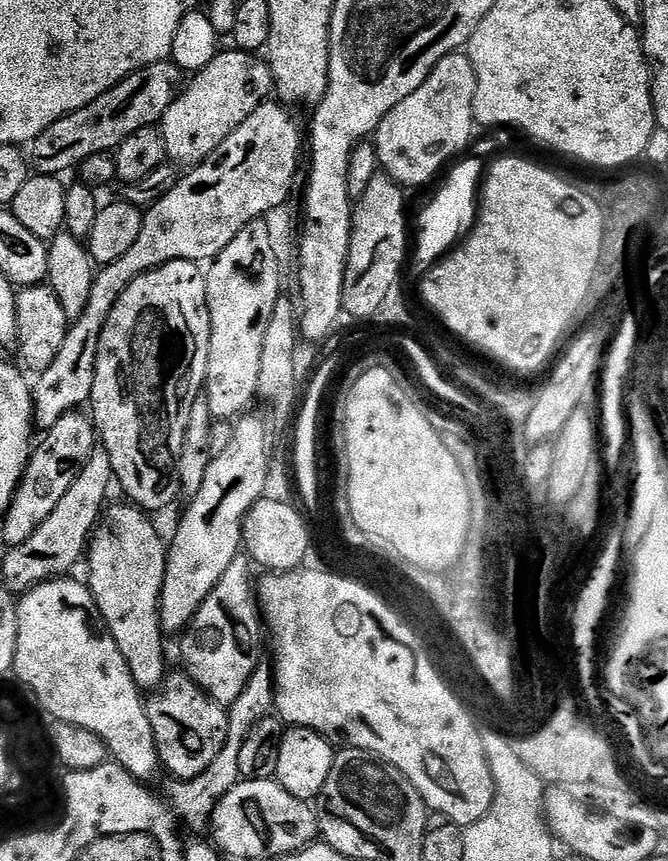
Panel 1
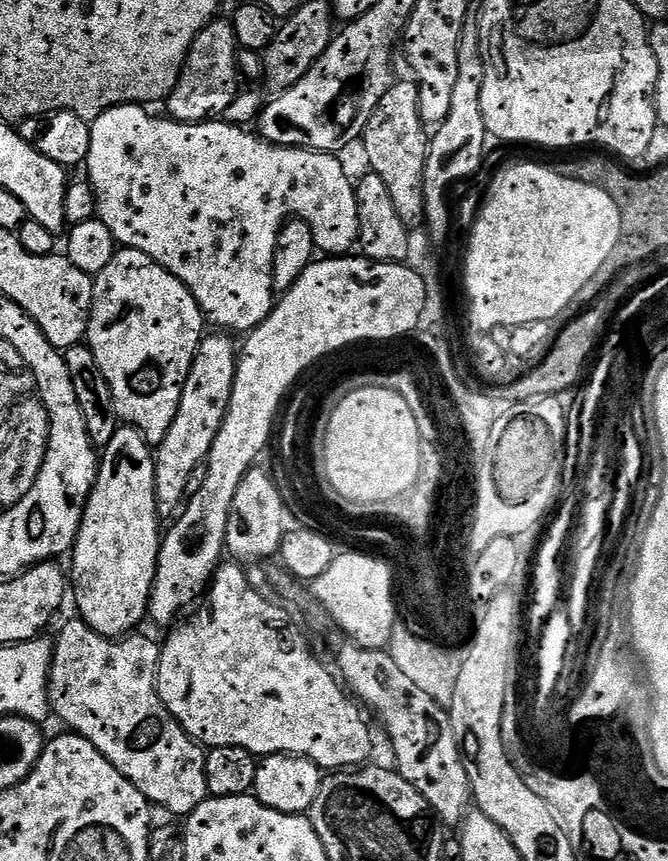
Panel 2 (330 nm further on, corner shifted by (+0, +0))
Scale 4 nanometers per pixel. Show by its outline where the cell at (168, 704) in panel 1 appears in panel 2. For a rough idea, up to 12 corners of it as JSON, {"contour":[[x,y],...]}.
{"contour":[[79,618],[54,636],[51,711],[186,818],[206,752],[162,698],[160,644]]}

